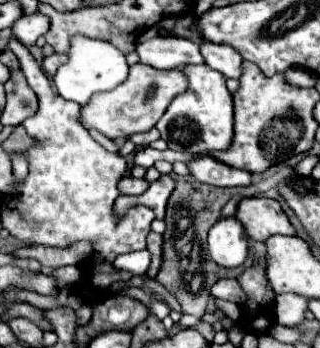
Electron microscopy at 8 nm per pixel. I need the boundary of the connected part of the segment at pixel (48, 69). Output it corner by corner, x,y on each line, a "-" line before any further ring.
50,54
50,56
46,56
44,58
44,62
42,62
42,68
44,68
44,72
48,74
48,76
54,76
54,72
62,66
62,64
66,64
66,54

